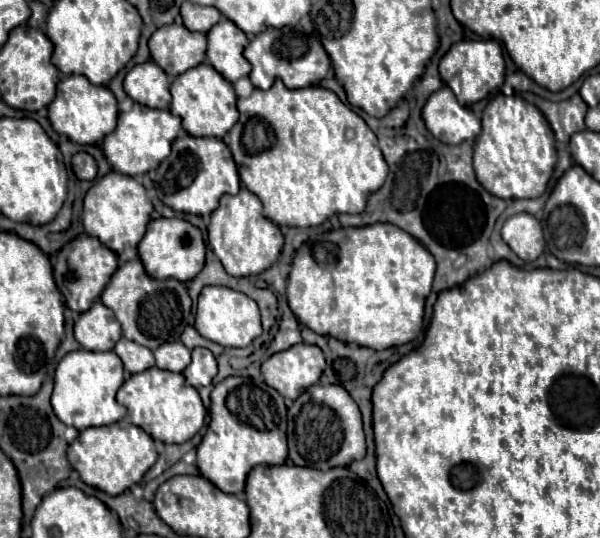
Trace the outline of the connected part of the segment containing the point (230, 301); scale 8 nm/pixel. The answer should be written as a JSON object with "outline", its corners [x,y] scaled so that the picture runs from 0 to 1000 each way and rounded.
{"outline":[[[347,530],[337,537],[330,552],[323,608],[337,626],[370,645],[413,645],[427,626],[437,623],[430,567],[400,541],[390,541],[380,533],[360,533],[360,530]]]}

